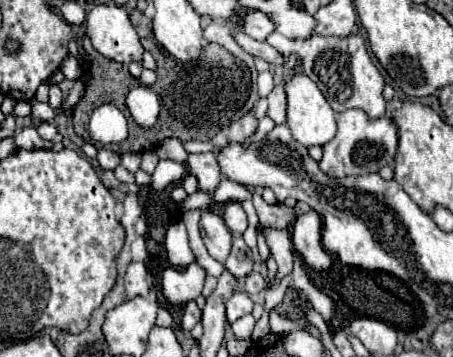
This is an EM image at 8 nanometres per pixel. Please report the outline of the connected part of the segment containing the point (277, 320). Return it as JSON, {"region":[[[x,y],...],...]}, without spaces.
{"region":[[[271,311],[269,315],[269,323],[271,323],[271,331],[275,335],[281,335],[281,333],[289,333],[293,329],[301,329],[301,331],[307,331],[309,335],[321,339],[321,333],[315,325],[311,325],[307,319],[303,317],[283,317],[283,315],[277,315],[275,311]]]}

